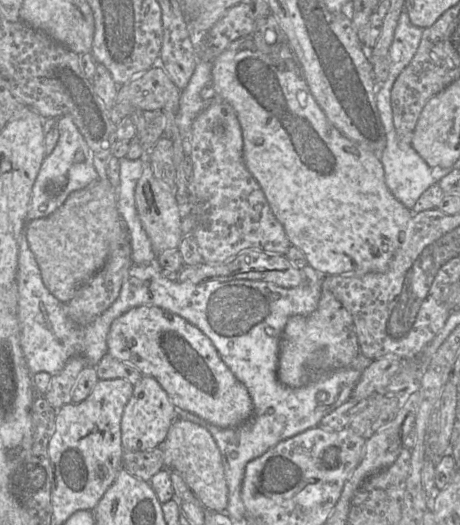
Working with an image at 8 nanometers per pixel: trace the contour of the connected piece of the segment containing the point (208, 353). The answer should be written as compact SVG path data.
M156 306L132 308L111 323L106 342L107 353L111 357L135 366L143 376L156 379L179 411L193 413L220 428L236 427L253 414L253 404L248 390L222 361L211 340L177 314Z

